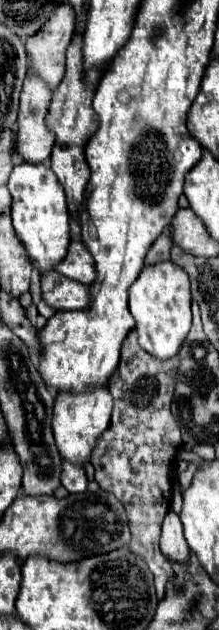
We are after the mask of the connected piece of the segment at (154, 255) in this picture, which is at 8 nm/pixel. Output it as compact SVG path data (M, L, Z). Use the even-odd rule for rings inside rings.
M166 229L156 241L154 245L150 247L148 255L146 255L146 261L144 265L154 265L154 263L162 263L162 261L168 261L170 259L170 247L172 247L172 239L170 239L170 229Z

